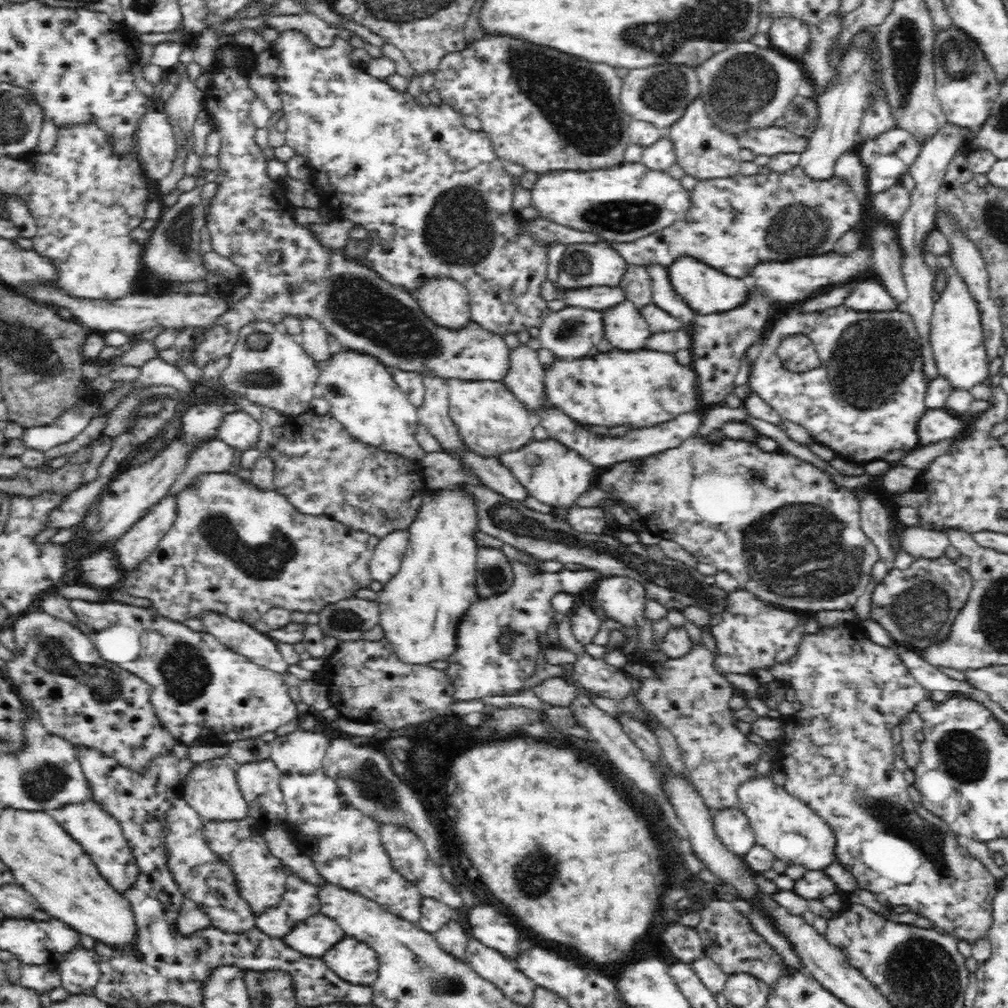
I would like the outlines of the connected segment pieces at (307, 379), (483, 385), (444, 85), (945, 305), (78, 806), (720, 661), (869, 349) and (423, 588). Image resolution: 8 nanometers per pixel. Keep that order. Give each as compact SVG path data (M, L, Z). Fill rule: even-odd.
M250 318L238 332L229 365L220 379L231 392L242 392L246 398L260 405L273 406L288 417L310 410L312 388L318 382L320 373L317 359L308 353L298 339L282 332L274 323Z
M446 377L448 417L465 444L478 454L492 456L499 451L514 450L533 438L535 420L524 403L502 381Z
M490 36L483 37L474 43L467 46L466 49L460 52L445 54L439 60L439 66L435 71L435 88L439 93L440 98L446 102L453 103L458 110L461 110L464 115L477 115L483 122L483 128L489 130L489 133L494 136L494 143L498 146L498 152L502 159L507 162L518 163L524 166L527 170L537 172L539 174L552 170L578 170L594 166L607 166L610 163L622 162L625 149L630 145L629 124L632 120L630 114L622 108L621 103L621 88L623 79L618 76L616 68L608 66L608 64L598 64L598 62L586 62L582 58L576 56L568 56L564 52L558 50L542 50L540 46L534 46L530 42L524 40L516 40L508 38L508 36Z
M947 253L938 255L937 266L944 268L948 274L948 282L942 294L934 301L927 330L927 344L930 345L931 360L937 376L950 382L951 388L969 391L980 383L988 383L990 370L989 353L985 345L985 335L981 327L978 305L970 297L962 278L954 272L952 260Z
M92 797L84 798L80 802L68 802L64 806L47 810L47 813L64 826L64 830L84 846L84 850L97 863L98 870L108 879L116 890L128 893L128 890L138 880L140 869L134 856L129 839L126 838L120 820L106 810Z
M738 586L732 592L724 591L722 606L719 607L717 613L710 614L709 630L716 642L716 654L712 656L711 668L714 669L714 673L722 677L726 674L750 674L754 670L770 670L771 672L772 669L785 665L797 656L801 642L807 635L806 622L808 622L806 611L802 614L800 611L788 612L788 610L776 608L772 602L760 599L743 587Z
M844 305L837 306L836 308L830 308L830 310L824 310L824 312L815 313L802 313L790 312L786 314L784 318L776 318L776 324L770 332L770 335L762 340L762 347L760 348L760 354L754 362L751 364L749 374L749 386L751 390L757 392L766 402L769 402L774 410L778 411L782 419L800 424L806 428L806 432L810 434L812 440L816 440L818 444L830 448L836 452L836 456L840 454L842 458L846 460L854 460L854 462L865 462L868 463L870 460L876 460L876 458L884 458L886 452L894 449L903 449L905 451L914 448L919 443L918 435L916 434L916 422L924 410L924 397L927 390L927 383L929 382L928 375L925 372L925 359L922 354L923 344L921 341L920 330L917 329L916 322L909 313L904 310L888 310L878 312L856 312L844 307ZM803 334L806 335L814 343L814 348L818 357L820 357L820 364L810 368L810 370L804 370L804 372L794 372L789 368L785 367L783 360L778 354L778 347L780 346L781 340L790 338L791 336Z
M464 483L452 484L450 487L440 487L432 489L428 494L428 498L419 504L415 511L414 519L406 529L408 538L406 542L405 556L402 558L402 563L398 568L398 572L390 577L390 580L384 584L383 589L377 593L377 603L380 607L381 620L380 625L384 628L385 637L389 638L394 646L397 647L397 653L406 662L420 662L422 664L434 660L443 660L454 650L454 633L455 627L458 625L460 616L466 612L466 608L470 606L470 602L477 596L477 564L478 554L481 553L482 548L478 545L476 534L481 530L480 507L478 507L478 498L474 495L473 488Z

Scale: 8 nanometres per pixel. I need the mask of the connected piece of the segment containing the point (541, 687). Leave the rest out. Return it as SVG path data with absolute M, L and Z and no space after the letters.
M559 676L544 680L532 687L535 695L552 706L569 707L580 693L578 683L568 682Z

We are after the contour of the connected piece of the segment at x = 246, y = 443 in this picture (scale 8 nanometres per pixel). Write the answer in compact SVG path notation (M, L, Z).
M228 410L217 438L235 449L244 451L254 447L261 433L260 423L247 412Z

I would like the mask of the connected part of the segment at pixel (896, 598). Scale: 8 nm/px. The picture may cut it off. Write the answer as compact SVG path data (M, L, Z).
M946 555L936 559L919 557L906 570L892 568L884 580L875 586L872 595L871 620L886 628L894 641L917 650L927 643L927 640L942 639L946 636L955 614L958 614L958 610L962 608L962 604L966 600L966 594L970 592L972 582L971 574L960 568L955 560L951 560Z

